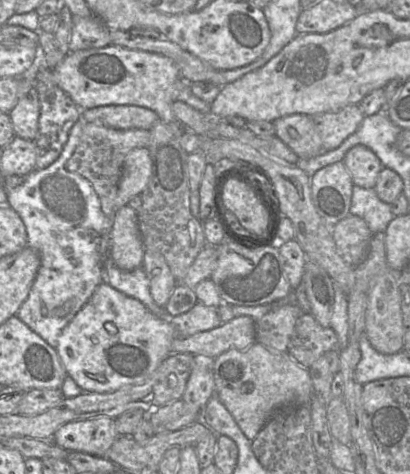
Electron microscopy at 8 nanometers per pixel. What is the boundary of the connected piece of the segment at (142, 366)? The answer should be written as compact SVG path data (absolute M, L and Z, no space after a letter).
M99 284L90 299L64 327L55 348L67 376L84 392L108 393L125 385L141 384L171 353L171 344L177 332L169 319L151 313L139 300Z

